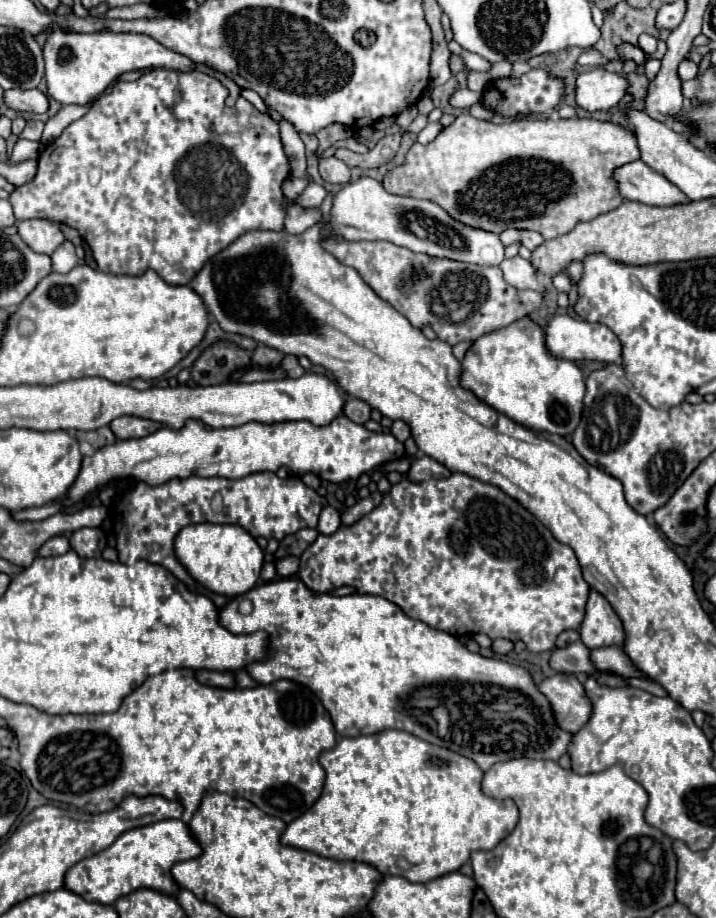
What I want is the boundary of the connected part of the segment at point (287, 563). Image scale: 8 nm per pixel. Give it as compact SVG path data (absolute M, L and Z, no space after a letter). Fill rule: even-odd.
M286 556L282 560L276 562L276 570L280 576L288 578L288 576L294 576L298 572L298 558L296 556Z

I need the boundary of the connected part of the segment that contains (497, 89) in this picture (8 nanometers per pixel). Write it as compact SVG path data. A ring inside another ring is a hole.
M530 70L518 80L504 78L504 80L492 82L484 90L484 104L502 116L512 116L516 112L536 112L536 118L548 118L554 112L554 108L560 104L562 94L564 94L562 82L558 78L548 78L544 70Z

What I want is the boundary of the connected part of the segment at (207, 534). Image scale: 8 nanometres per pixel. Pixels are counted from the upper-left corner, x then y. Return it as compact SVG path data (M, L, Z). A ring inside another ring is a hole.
M190 524L176 536L174 548L178 560L194 580L206 590L230 598L252 590L258 584L264 566L264 552L258 542L244 528L234 524Z

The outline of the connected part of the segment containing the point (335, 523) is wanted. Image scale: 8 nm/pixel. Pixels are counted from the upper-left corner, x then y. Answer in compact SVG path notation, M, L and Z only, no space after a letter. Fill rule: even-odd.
M326 506L326 508L322 510L322 514L320 514L318 532L330 536L330 534L334 534L334 532L340 528L340 524L342 524L342 522L340 522L340 512L338 512L336 508L332 508L332 506Z

